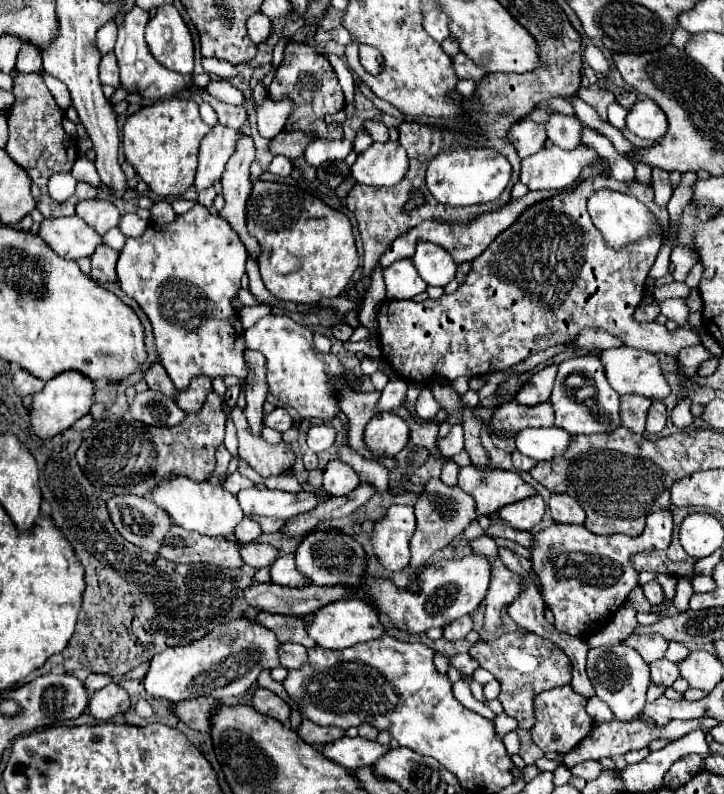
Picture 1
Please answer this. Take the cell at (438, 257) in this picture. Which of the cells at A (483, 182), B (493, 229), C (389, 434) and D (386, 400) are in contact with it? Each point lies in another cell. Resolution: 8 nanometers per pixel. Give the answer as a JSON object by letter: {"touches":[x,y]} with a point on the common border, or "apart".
{"A":"apart","B":{"touches":[437,244]},"C":"apart","D":"apart"}

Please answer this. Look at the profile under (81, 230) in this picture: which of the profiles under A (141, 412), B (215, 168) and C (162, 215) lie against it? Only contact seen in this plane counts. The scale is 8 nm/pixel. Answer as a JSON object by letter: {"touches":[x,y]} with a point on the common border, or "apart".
{"A":"apart","B":"apart","C":"apart"}

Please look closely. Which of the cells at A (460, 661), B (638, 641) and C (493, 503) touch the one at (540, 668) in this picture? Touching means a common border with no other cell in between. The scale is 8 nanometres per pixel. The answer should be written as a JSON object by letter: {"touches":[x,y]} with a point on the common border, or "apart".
{"A":{"touches":[474,659]},"B":"apart","C":"apart"}

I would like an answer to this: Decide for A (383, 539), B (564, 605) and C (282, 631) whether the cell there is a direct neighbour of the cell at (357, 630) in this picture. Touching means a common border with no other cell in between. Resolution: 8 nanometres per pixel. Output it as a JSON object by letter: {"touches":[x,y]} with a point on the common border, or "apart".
{"A":"apart","B":"apart","C":{"touches":[310,636]}}

